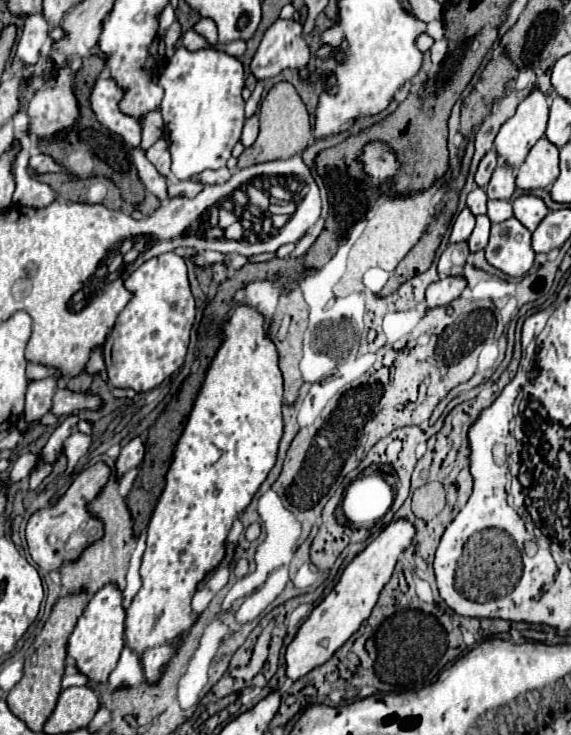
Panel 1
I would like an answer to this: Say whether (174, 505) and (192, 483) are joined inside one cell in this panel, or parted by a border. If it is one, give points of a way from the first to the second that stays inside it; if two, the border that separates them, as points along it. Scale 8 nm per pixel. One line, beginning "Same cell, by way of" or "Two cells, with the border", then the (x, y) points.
Same cell, by way of (188, 497)

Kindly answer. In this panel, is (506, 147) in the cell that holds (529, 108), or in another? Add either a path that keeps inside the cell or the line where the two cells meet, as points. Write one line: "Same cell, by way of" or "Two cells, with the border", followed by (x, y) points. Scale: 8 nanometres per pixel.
Same cell, by way of (522, 128)

